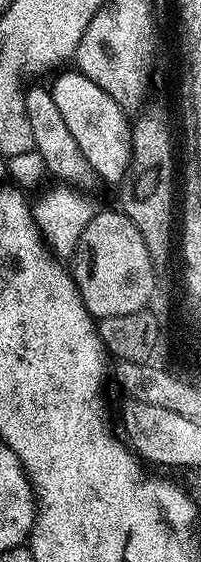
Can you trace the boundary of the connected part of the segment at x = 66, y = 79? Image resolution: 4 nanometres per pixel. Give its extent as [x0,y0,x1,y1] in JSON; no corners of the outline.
[49,69,131,185]

